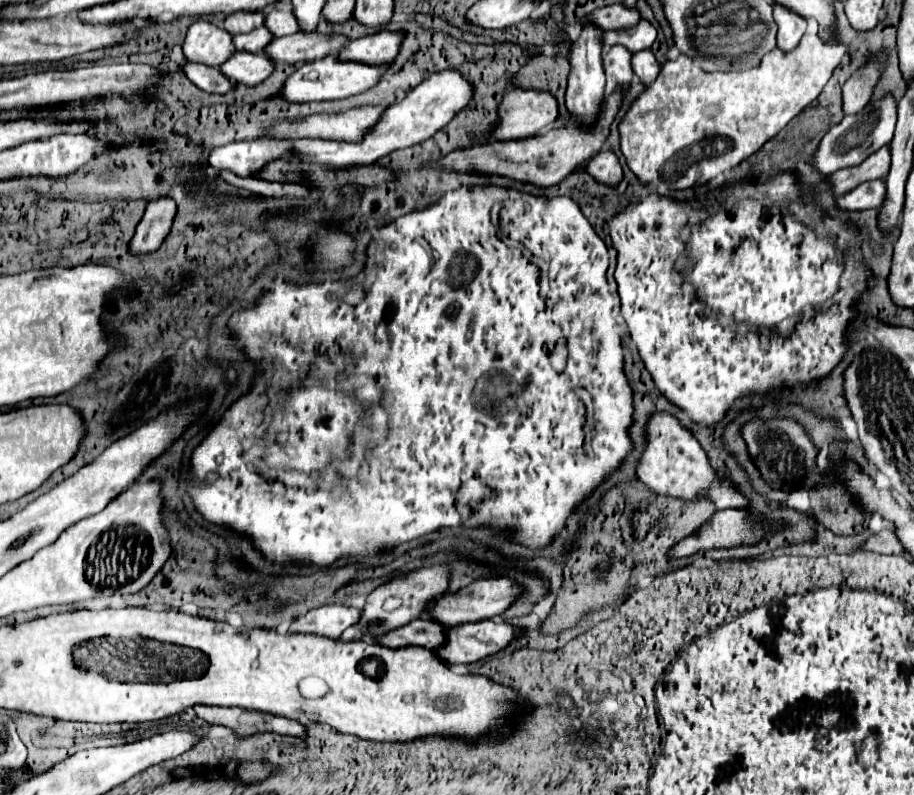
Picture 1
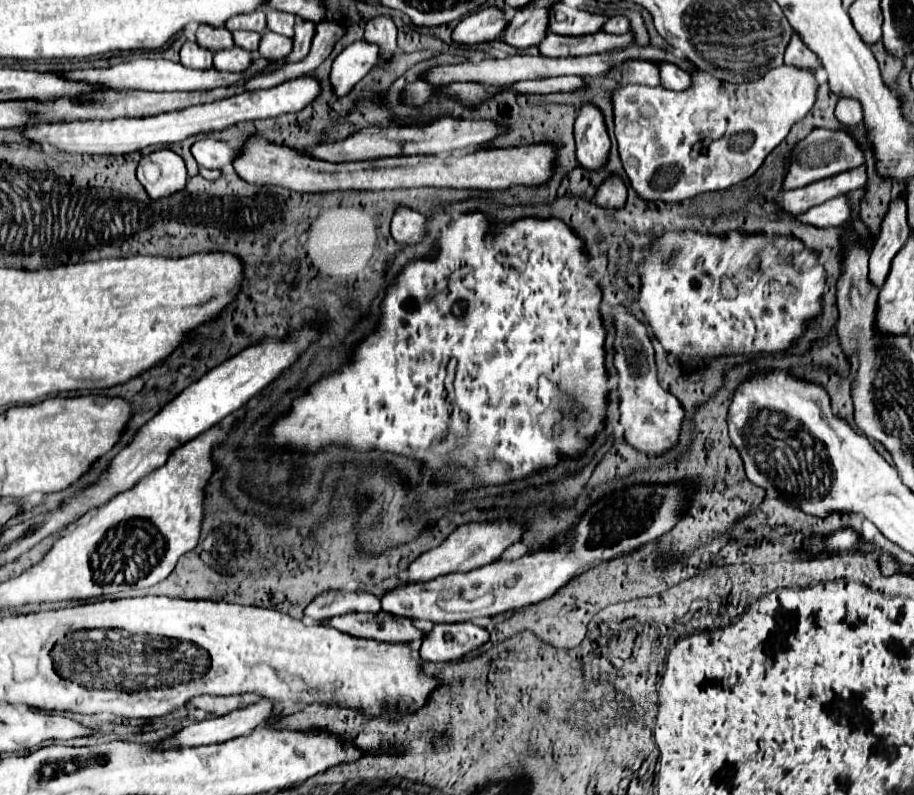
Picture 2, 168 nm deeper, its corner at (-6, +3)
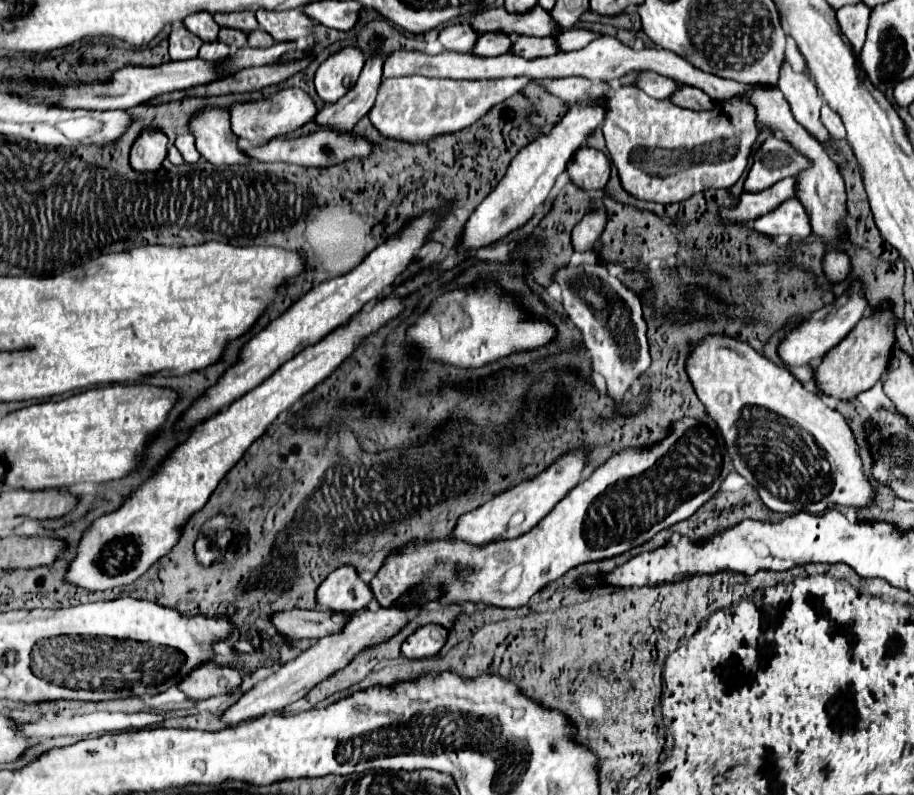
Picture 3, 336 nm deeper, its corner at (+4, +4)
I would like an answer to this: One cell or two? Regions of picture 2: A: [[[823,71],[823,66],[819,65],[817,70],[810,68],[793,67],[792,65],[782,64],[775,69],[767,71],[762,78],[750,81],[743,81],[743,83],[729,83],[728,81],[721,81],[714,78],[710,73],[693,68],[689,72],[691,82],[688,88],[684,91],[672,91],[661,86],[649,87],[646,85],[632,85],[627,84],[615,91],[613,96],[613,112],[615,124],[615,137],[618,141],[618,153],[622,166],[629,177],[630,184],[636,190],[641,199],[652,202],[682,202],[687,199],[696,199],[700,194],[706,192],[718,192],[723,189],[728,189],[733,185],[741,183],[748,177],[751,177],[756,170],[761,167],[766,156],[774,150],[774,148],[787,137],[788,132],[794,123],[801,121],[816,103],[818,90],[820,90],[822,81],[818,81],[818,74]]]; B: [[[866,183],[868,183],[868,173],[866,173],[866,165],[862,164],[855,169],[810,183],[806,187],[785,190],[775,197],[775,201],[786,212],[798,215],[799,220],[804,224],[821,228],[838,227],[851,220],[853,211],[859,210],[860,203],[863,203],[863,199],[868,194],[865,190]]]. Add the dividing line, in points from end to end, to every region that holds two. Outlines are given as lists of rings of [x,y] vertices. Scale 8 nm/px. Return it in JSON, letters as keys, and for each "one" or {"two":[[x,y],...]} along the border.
{"A":"one","B":{"two":[[864,188],[852,189],[838,196],[833,196],[811,206],[798,215]]}}

